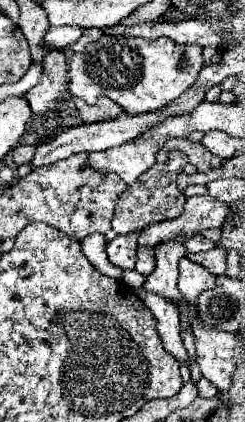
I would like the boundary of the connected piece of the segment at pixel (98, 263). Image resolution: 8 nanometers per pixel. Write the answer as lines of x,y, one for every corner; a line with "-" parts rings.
90,234
88,238
84,238
82,242
82,252
84,256
90,260
90,264
102,272
104,276
110,276
114,280
122,280
122,270
112,266
108,262
108,256
106,256
106,240
104,240
104,234

